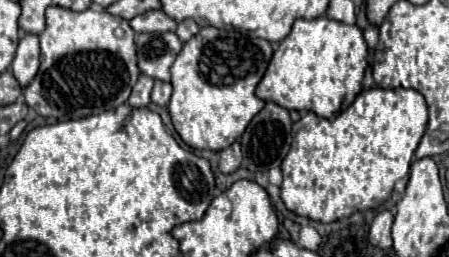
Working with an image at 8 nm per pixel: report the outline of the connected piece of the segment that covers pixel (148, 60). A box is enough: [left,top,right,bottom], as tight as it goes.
[136,32,182,82]

